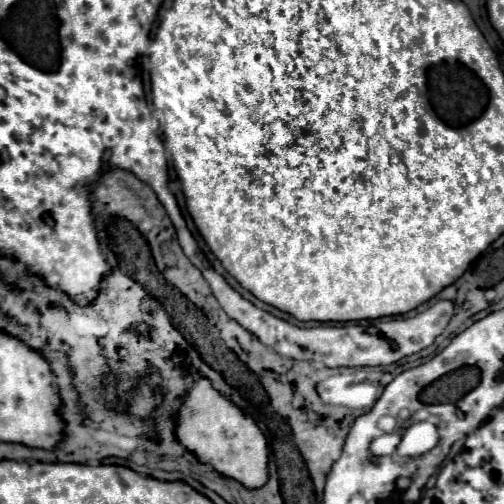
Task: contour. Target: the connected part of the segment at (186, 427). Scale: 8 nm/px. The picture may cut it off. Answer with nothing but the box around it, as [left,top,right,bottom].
[176,380,268,488]

